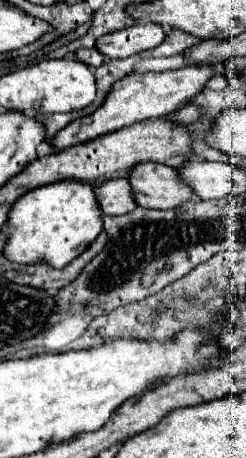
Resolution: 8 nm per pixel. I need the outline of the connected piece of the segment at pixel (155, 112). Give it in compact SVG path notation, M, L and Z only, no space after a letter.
M189 65L189 67L181 67L175 71L163 71L163 73L143 73L143 75L131 73L123 79L119 79L117 83L113 83L111 91L107 93L105 101L101 103L101 107L95 113L67 123L67 127L63 127L53 137L51 147L61 151L61 149L67 149L67 147L73 147L79 143L93 141L99 135L117 131L121 127L133 125L137 121L165 117L165 115L177 111L193 95L197 95L203 89L203 85L209 81L209 77L213 77L213 69L209 65Z

